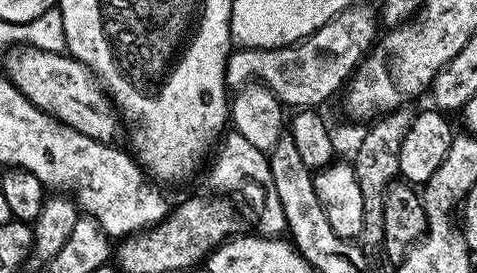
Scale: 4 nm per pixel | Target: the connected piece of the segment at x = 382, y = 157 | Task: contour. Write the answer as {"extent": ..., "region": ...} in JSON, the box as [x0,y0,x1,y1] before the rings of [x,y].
{"extent":[351,105,416,250],"region":[[[402,105],[393,112],[376,118],[370,124],[370,129],[361,139],[355,159],[351,164],[357,184],[363,196],[363,225],[357,238],[358,244],[364,250],[382,250],[384,243],[384,195],[390,185],[400,176],[399,155],[405,135],[407,135],[416,112],[409,108],[409,105]]]}

